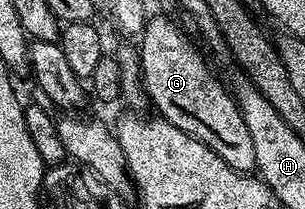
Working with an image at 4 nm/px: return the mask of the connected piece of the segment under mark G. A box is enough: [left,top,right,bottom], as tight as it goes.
[137,18,254,172]

